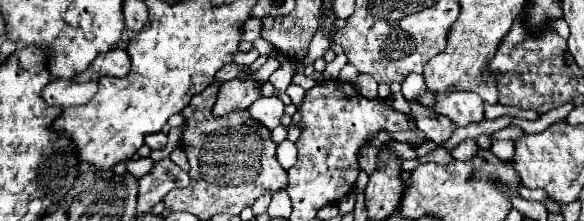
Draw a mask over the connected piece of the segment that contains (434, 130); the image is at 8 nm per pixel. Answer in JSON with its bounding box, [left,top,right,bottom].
[409,102,457,144]

